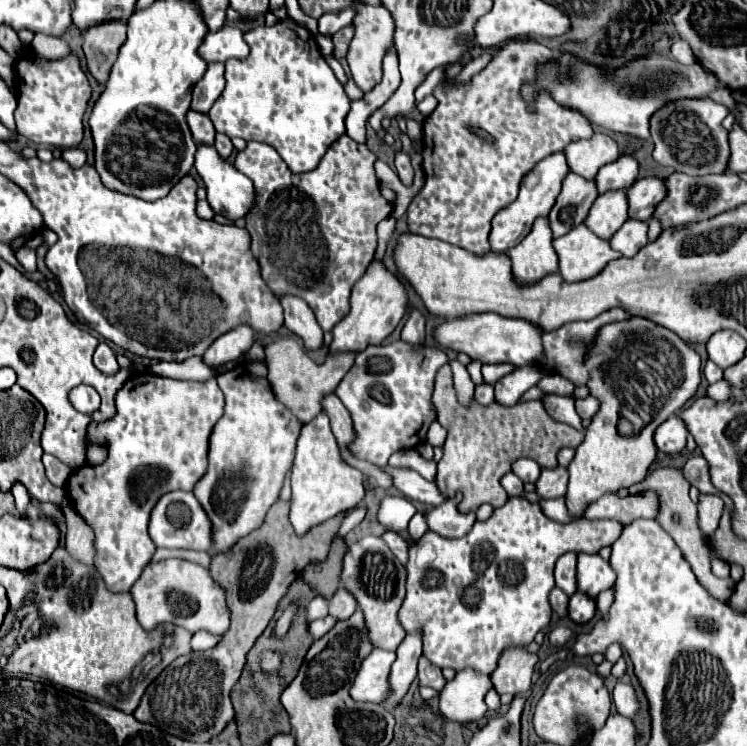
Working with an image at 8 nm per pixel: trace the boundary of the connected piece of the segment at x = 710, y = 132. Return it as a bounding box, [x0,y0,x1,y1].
[651,98,729,176]

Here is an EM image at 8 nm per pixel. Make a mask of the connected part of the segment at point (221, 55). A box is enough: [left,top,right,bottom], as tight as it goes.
[199,26,249,62]

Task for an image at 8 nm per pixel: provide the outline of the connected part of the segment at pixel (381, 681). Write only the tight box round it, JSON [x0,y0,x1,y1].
[351,648,395,702]

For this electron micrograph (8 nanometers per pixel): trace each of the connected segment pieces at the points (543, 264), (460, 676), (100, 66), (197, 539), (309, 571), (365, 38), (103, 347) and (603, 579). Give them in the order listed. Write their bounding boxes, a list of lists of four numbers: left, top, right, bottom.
[[507,218,559,282],[441,670,493,724],[83,18,125,84],[149,490,213,550],[301,538,347,598],[347,4,395,92],[93,342,119,374],[577,554,615,598]]

